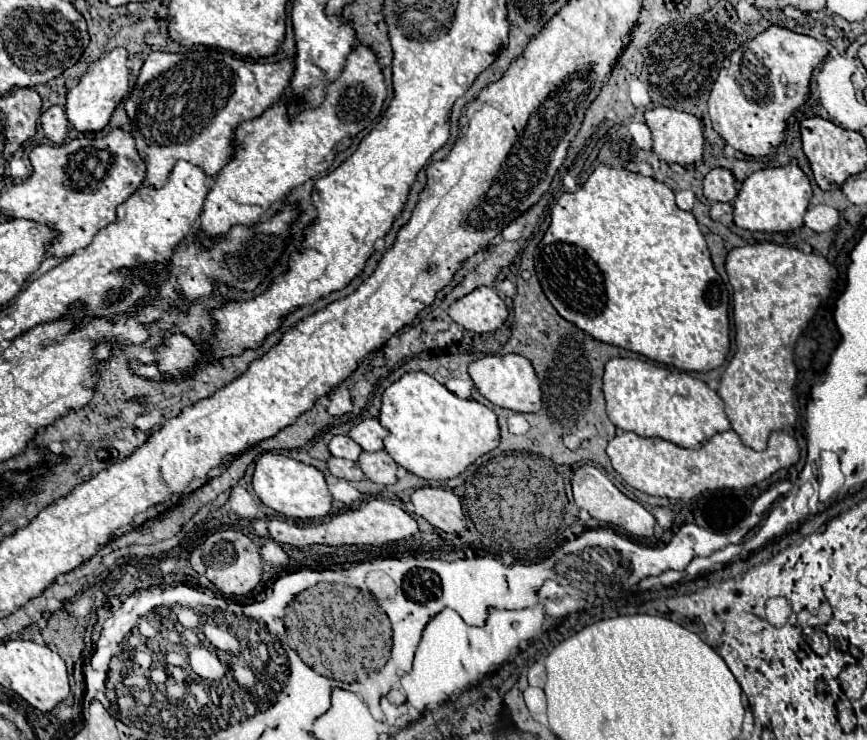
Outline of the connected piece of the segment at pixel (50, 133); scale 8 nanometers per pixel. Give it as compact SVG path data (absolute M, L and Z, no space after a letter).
M51 106L41 114L41 126L49 140L53 140L55 144L61 144L67 138L67 130L71 124L61 106Z

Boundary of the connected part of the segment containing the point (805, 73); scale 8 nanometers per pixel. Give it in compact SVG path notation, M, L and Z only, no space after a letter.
M769 26L765 32L757 34L753 40L743 44L743 50L731 56L729 66L721 68L717 80L713 82L713 90L707 100L709 118L713 124L713 130L723 136L727 144L731 144L735 150L743 152L747 156L767 156L773 148L777 148L785 140L785 128L787 118L793 110L797 110L809 94L809 80L813 68L827 56L827 48L823 42L793 32L789 28L781 26Z

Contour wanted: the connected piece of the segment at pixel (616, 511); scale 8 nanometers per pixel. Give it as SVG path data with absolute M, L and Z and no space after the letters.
M579 466L575 470L573 476L573 498L577 502L579 508L585 508L595 520L607 522L607 524L615 524L619 528L623 528L625 532L633 534L633 536L653 536L653 526L655 526L655 518L653 514L643 508L639 502L627 498L609 478L607 472L603 468L597 466Z

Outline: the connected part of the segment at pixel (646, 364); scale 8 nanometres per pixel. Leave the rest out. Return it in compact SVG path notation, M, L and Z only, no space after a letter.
M613 358L605 364L603 394L607 400L607 416L621 428L635 432L639 436L659 436L683 448L701 448L713 434L731 430L731 422L723 410L723 400L715 390L711 390L703 380L689 376L687 372L667 368L641 358Z

